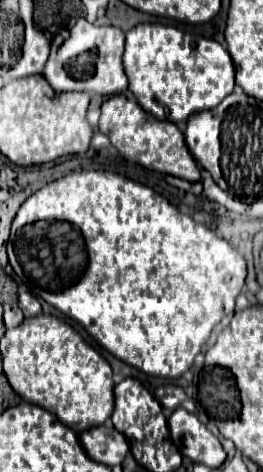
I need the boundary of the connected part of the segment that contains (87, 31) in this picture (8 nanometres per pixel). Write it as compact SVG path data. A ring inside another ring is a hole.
M81 17L73 27L53 37L51 55L45 65L43 77L57 93L61 91L87 91L99 95L123 93L129 87L121 63L123 45L125 45L125 33L119 27L93 25Z

